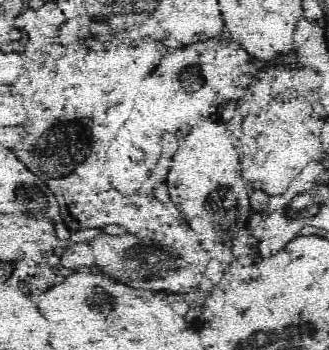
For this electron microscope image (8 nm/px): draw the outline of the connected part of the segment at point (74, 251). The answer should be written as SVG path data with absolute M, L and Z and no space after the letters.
M69 242L67 250L61 254L61 266L65 270L83 270L95 264L95 256L91 244L75 244Z

